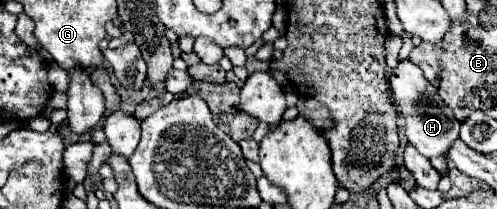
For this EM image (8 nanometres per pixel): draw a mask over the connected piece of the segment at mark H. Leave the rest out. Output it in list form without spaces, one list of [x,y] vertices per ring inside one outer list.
[[[410,60],[398,62],[398,66],[390,74],[390,88],[392,88],[392,100],[402,106],[402,114],[406,118],[406,136],[408,142],[426,158],[434,156],[446,156],[446,150],[458,140],[460,122],[454,118],[452,110],[438,98],[434,86],[424,78],[422,70],[418,70],[416,64]]]

